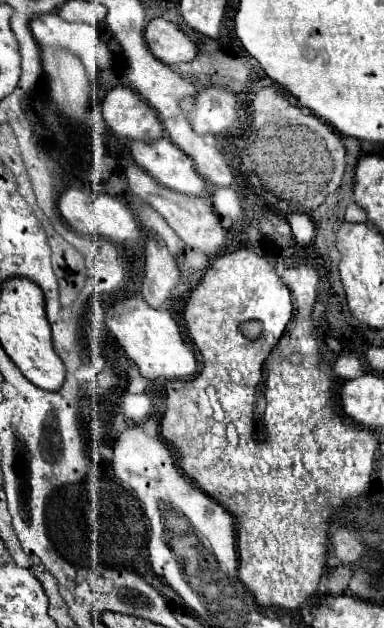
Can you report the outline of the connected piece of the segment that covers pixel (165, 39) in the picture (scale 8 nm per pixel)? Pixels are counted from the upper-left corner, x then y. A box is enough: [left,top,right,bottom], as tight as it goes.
[144,18,198,64]

